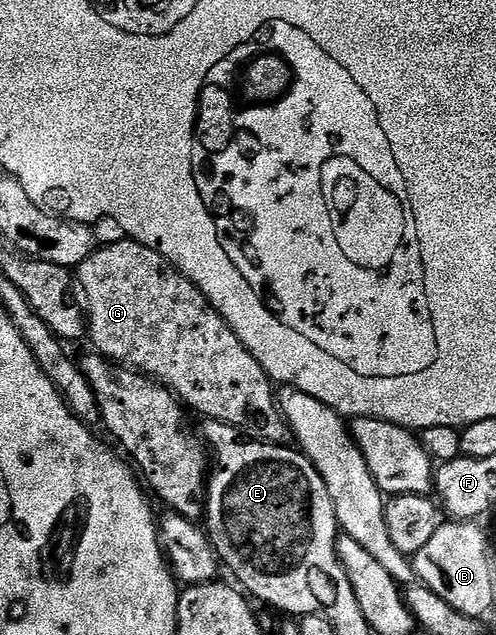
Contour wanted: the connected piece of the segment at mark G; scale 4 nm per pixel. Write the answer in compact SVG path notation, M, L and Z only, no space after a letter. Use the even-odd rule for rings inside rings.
M123 237L115 243L108 244L107 247L99 247L88 256L88 258L76 268L76 283L86 294L86 299L90 302L90 311L88 307L88 339L94 342L93 350L99 355L105 355L107 359L114 363L121 363L123 367L131 368L141 374L149 375L151 379L157 379L163 387L170 388L179 400L187 408L199 411L202 417L206 419L215 419L221 423L232 425L240 429L243 435L250 436L251 439L261 439L264 443L289 444L292 439L290 424L286 421L286 416L282 414L282 408L279 404L276 394L275 384L272 382L266 370L248 353L248 349L236 337L236 333L224 321L221 313L214 310L214 307L206 298L204 293L188 277L184 277L175 269L170 262L166 260L165 255L156 253L156 249L148 249L148 245L140 245L134 239Z

